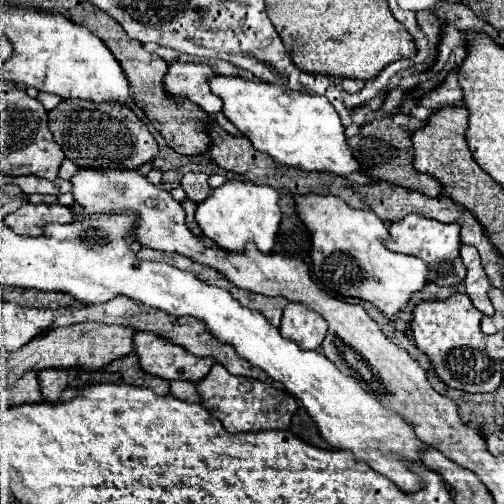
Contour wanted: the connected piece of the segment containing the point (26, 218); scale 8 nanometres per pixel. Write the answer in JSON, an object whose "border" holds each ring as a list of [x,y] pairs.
{"border":[[[24,203],[18,211],[14,211],[6,217],[6,223],[10,225],[10,229],[14,229],[20,235],[24,235],[24,233],[34,235],[48,223],[70,223],[70,221],[72,221],[70,209],[64,205],[58,205],[58,203],[54,203],[54,205]]]}

